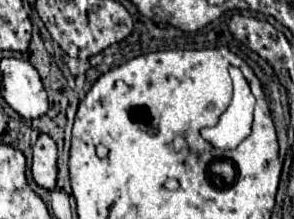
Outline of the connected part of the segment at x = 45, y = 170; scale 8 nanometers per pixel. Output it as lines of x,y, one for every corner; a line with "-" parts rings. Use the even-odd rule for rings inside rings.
42,134
34,144
34,162
32,162
32,176
38,186
44,190
56,188
56,144
50,136

